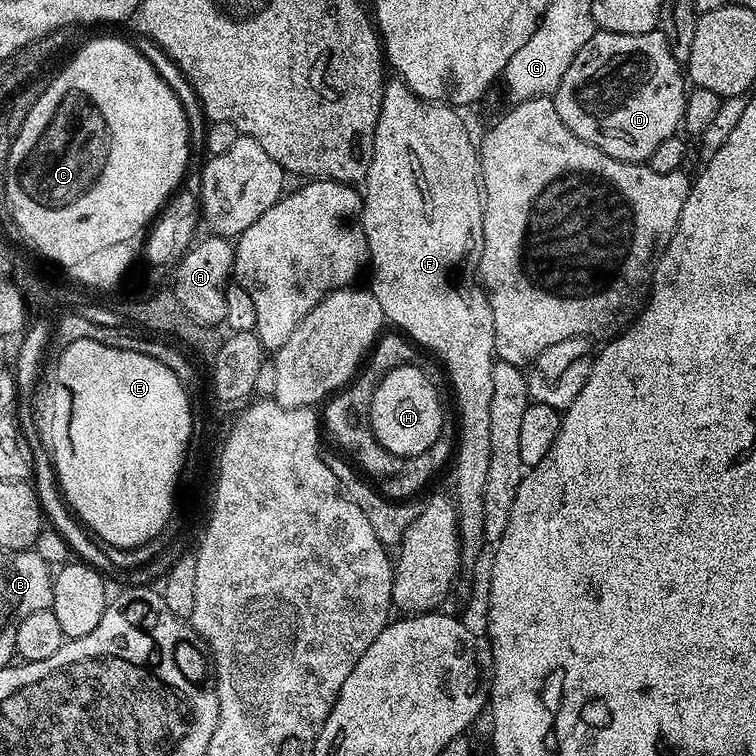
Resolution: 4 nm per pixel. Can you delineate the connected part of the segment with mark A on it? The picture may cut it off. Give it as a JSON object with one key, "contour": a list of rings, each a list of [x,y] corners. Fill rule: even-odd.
{"contour":[[[208,234],[205,237],[205,240],[197,239],[175,263],[174,271],[176,273],[172,276],[172,288],[176,291],[176,300],[184,307],[185,314],[193,316],[198,322],[197,325],[220,326],[224,324],[224,315],[226,314],[226,294],[224,292],[228,289],[234,276],[232,263],[236,254],[231,239],[215,234]]]}

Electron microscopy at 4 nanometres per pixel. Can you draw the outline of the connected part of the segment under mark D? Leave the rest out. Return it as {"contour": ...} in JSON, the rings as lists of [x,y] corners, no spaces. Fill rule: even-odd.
{"contour":[[[657,30],[646,34],[614,34],[597,31],[578,50],[570,70],[556,87],[554,99],[558,118],[586,142],[598,146],[606,154],[631,164],[643,164],[654,154],[654,149],[666,138],[677,135],[684,122],[684,97],[686,95],[686,76],[681,61],[670,54],[670,46],[664,33]]]}

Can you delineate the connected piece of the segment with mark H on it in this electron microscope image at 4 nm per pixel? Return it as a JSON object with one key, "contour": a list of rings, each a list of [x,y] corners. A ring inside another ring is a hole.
{"contour":[[[404,362],[399,366],[392,366],[385,371],[384,377],[376,385],[372,395],[372,433],[378,438],[378,442],[386,450],[390,450],[399,456],[417,456],[422,454],[434,442],[440,433],[445,431],[444,408],[440,405],[440,392],[432,385],[432,380],[420,368],[415,368],[415,363]]]}

